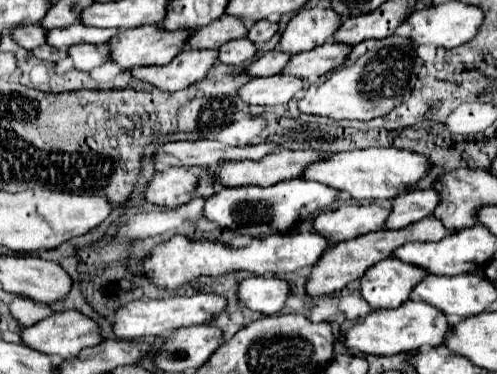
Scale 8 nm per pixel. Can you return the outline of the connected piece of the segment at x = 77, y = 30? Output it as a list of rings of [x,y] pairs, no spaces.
[[[76,23],[76,25],[46,31],[46,43],[56,49],[64,49],[76,43],[108,43],[108,39],[114,37],[116,33],[120,31],[118,29],[94,29],[94,27],[84,27],[82,23]]]

